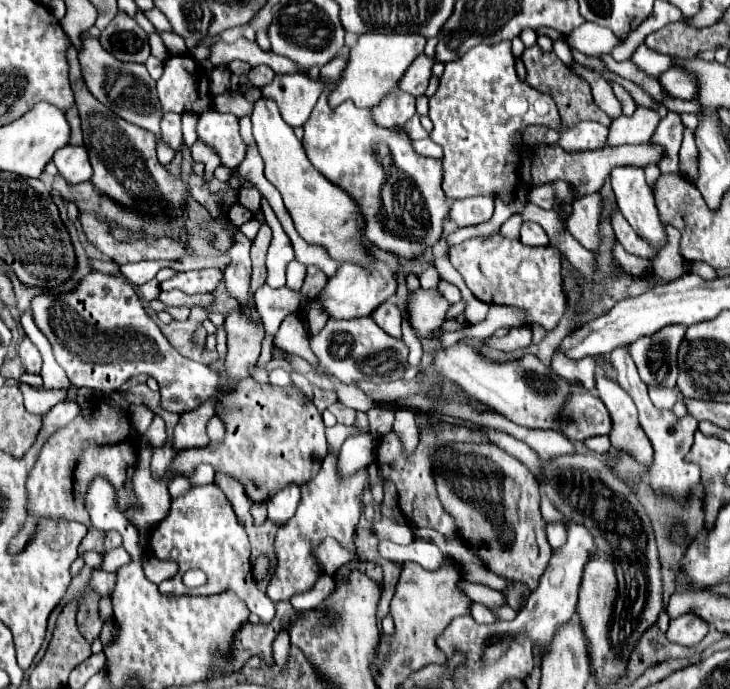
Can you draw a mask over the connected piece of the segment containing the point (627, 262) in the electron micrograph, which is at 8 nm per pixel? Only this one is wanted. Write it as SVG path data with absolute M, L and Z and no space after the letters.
M620 243L614 247L614 259L616 259L618 263L622 263L622 267L626 267L626 269L628 269L630 273L634 273L634 275L642 275L642 273L650 271L650 267L652 267L652 261L650 261L650 259L644 259L644 257L626 253Z

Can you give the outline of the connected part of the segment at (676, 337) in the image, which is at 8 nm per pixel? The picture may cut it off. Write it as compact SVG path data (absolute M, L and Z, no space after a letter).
M662 327L662 331L656 331L654 335L646 335L638 341L634 341L630 345L630 355L638 367L640 379L646 385L652 387L676 387L676 379L678 379L678 347L682 343L682 337L686 335L688 327Z

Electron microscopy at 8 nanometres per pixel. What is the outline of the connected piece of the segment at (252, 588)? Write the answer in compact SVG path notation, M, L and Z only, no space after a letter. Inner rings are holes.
M212 483L190 489L184 497L172 501L170 513L162 523L156 523L150 533L148 549L156 553L158 559L178 563L178 573L172 579L166 579L158 585L158 589L166 595L216 595L224 589L234 589L240 599L248 605L250 613L258 615L262 623L270 623L276 615L276 603L266 597L264 591L258 589L252 565L250 565L250 543L244 527L238 523L236 513L224 493ZM198 567L206 573L206 585L198 589L188 589L182 583L182 575L186 569Z

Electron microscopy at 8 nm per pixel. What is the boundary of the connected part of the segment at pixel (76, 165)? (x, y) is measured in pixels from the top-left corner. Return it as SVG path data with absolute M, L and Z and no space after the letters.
M66 145L52 157L60 175L70 183L84 183L92 177L92 165L88 161L88 151L84 145Z

